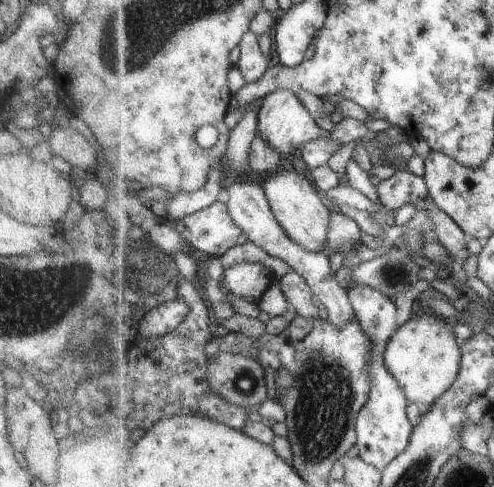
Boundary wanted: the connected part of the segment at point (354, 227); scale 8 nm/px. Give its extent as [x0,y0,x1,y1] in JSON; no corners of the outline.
[325,210,363,271]

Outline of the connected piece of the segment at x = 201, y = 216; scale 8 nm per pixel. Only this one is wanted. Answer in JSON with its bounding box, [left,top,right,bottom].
[173,201,248,258]

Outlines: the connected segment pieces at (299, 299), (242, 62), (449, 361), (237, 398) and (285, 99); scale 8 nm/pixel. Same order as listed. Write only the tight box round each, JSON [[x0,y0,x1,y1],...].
[[279,271,321,320],[237,30,272,84],[385,312,461,407],[208,350,269,408],[257,88,321,164]]

